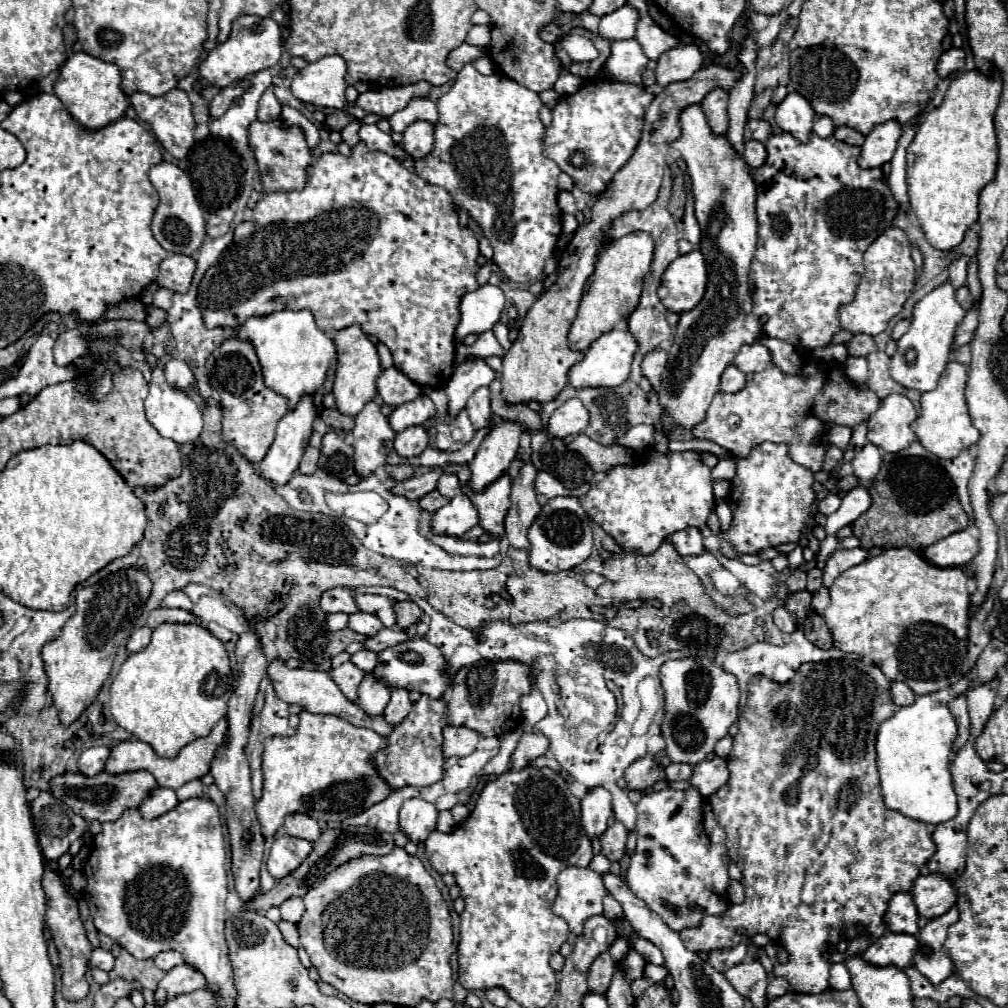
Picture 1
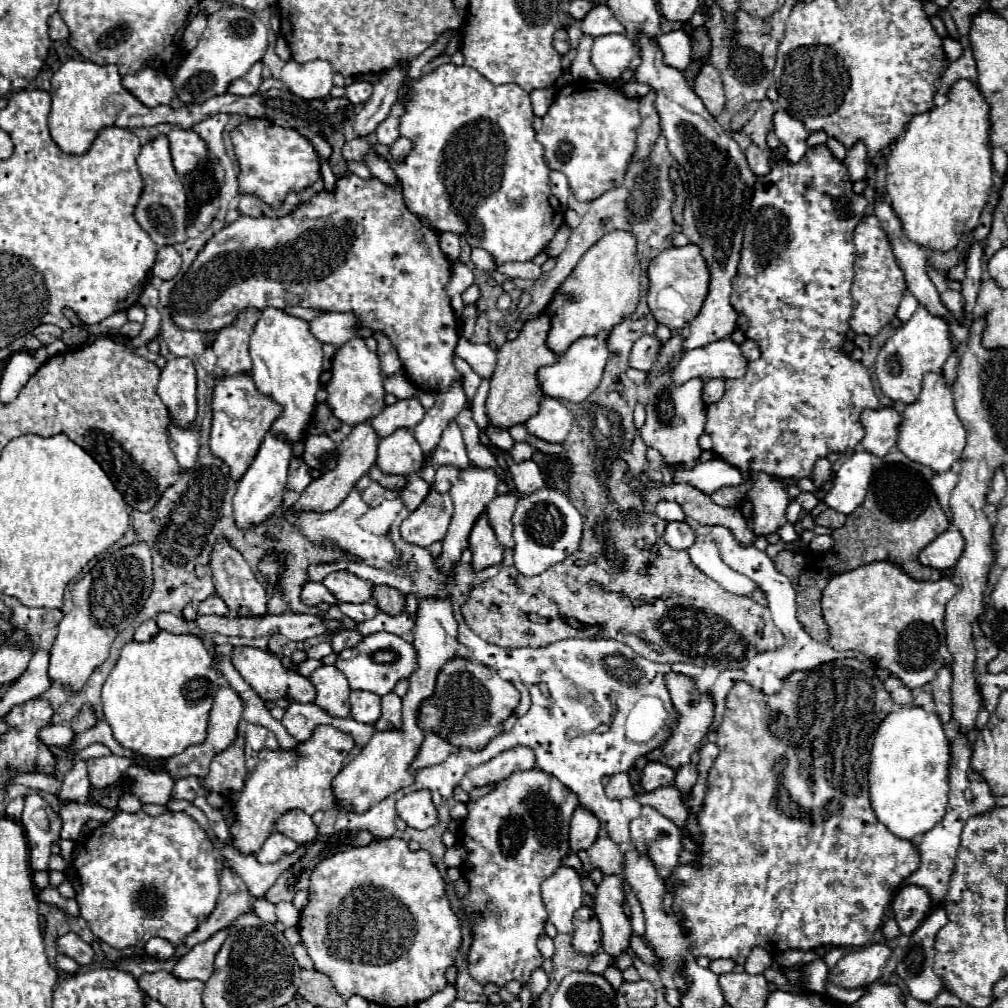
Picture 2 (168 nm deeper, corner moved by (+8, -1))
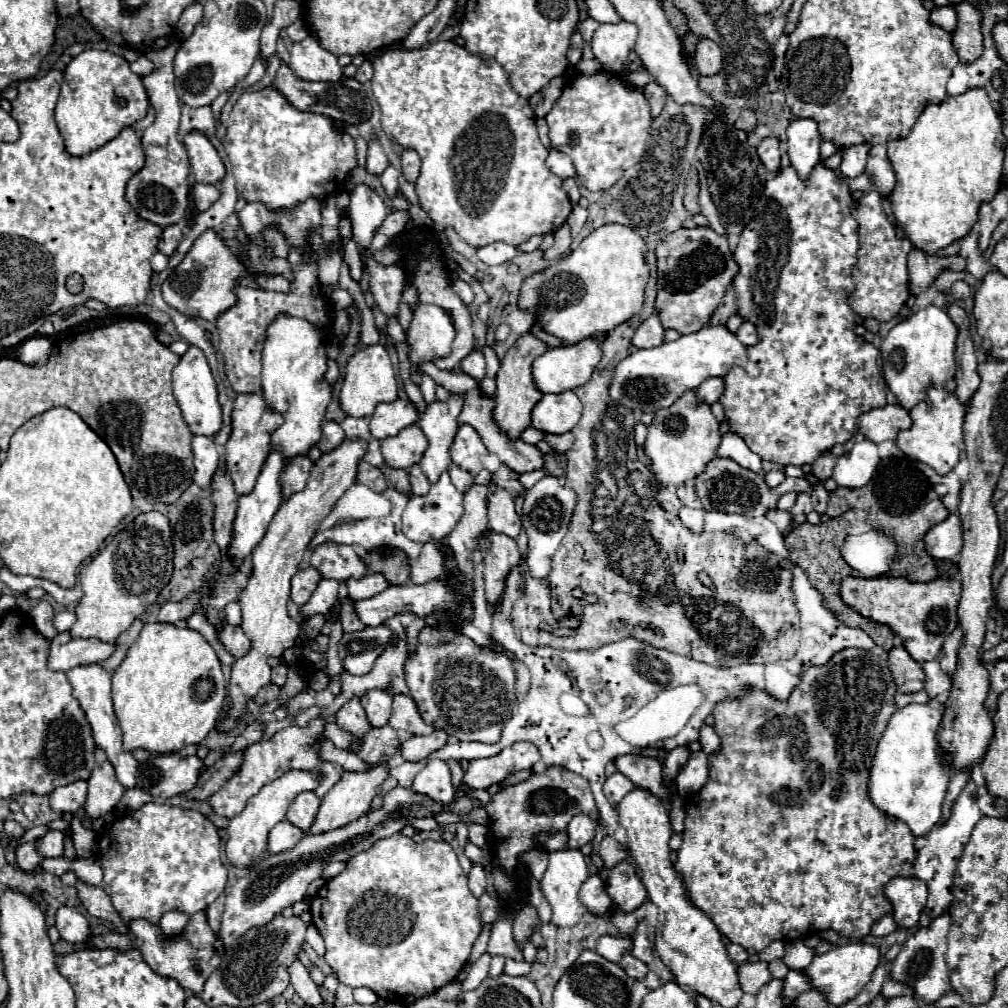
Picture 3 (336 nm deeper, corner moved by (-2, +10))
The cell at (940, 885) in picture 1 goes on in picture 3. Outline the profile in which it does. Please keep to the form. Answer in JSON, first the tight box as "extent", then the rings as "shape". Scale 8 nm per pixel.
{"extent":[885,878,927,928],"shape":[[[893,878],[885,888],[885,896],[893,906],[897,926],[913,928],[927,904],[927,886],[919,878]]]}

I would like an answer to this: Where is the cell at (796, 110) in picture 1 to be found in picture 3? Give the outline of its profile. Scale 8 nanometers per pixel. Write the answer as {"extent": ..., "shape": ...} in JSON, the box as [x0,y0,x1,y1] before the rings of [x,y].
{"extent":[787,120,821,178],"shape":[[[793,120],[787,128],[787,152],[791,166],[801,178],[807,178],[813,166],[821,160],[819,156],[821,136],[815,120]]]}

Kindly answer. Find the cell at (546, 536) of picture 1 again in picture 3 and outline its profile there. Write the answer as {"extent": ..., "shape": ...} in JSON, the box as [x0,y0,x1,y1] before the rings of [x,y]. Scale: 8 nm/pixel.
{"extent":[523,474,575,578],"shape":[[[547,474],[543,476],[531,490],[527,490],[525,494],[525,504],[523,504],[523,528],[527,532],[529,538],[529,546],[527,546],[527,566],[531,570],[531,576],[535,578],[545,578],[551,570],[551,558],[557,552],[563,536],[567,534],[569,522],[571,522],[571,512],[575,510],[575,490],[567,488],[565,484],[561,484],[559,478]]]}

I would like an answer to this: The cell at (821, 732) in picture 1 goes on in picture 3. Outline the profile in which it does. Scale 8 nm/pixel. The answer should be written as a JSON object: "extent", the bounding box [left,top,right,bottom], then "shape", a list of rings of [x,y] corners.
{"extent":[675,648,917,954],"shape":[[[847,648],[837,652],[823,666],[807,666],[801,672],[799,684],[785,700],[777,700],[765,690],[747,688],[747,692],[741,698],[725,698],[713,708],[713,718],[715,718],[713,728],[721,738],[721,750],[709,756],[711,768],[709,768],[707,784],[697,794],[685,798],[687,818],[683,830],[683,844],[677,850],[675,870],[681,872],[691,902],[715,922],[717,930],[725,938],[729,938],[729,942],[743,946],[749,954],[757,954],[773,940],[791,942],[791,940],[799,940],[799,936],[807,936],[811,932],[823,932],[823,930],[835,930],[837,934],[847,938],[865,938],[871,934],[871,926],[881,916],[891,912],[891,904],[885,898],[885,884],[895,876],[913,876],[913,862],[917,858],[915,838],[913,832],[907,828],[907,824],[875,808],[875,804],[869,798],[867,786],[869,786],[869,770],[871,770],[877,742],[891,714],[897,710],[895,694],[897,688],[885,658],[869,650]]]}

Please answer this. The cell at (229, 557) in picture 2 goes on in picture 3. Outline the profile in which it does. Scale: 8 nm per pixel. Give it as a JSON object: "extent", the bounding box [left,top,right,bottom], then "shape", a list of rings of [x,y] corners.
{"extent":[213,472,237,552],"shape":[[[225,472],[215,474],[215,518],[213,518],[213,528],[215,528],[215,542],[221,548],[221,552],[227,552],[227,544],[231,544],[231,532],[233,532],[233,522],[237,514],[237,492],[233,488],[231,478],[227,478]]]}

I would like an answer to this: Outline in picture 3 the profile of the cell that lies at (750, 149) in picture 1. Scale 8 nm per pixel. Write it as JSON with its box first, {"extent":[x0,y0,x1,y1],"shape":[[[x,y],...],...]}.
{"extent":[757,136,779,172],"shape":[[[773,136],[763,138],[757,146],[757,154],[767,170],[771,170],[771,172],[779,170],[779,140],[777,138],[773,138]]]}

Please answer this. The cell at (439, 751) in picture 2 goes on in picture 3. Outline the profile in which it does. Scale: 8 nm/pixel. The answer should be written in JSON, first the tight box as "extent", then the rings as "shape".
{"extent":[401,730,447,762],"shape":[[[435,730],[429,736],[411,736],[409,740],[401,742],[401,756],[409,762],[417,762],[427,758],[431,752],[443,748],[447,744],[447,732]]]}

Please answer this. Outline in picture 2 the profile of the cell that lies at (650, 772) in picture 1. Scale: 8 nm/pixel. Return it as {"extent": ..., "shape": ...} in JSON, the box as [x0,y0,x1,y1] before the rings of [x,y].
{"extent":[605,773,635,799],"shape":[[[617,773],[611,777],[611,781],[605,785],[605,795],[609,799],[625,799],[625,797],[631,797],[635,795],[633,791],[633,785],[631,785],[631,779],[627,773]]]}

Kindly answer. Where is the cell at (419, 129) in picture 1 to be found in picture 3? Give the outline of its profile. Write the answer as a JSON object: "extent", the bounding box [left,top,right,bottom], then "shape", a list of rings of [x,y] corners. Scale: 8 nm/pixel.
{"extent":[401,148,421,182],"shape":[[[405,148],[403,154],[401,154],[401,164],[403,164],[403,174],[409,182],[415,182],[417,176],[419,176],[419,166],[421,166],[421,160],[417,156],[417,152],[413,148]]]}

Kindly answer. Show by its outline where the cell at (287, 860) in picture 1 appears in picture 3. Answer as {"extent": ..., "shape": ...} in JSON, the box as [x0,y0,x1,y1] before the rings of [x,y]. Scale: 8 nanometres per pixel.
{"extent":[269,820,303,854],"shape":[[[283,820],[283,822],[275,824],[273,830],[269,832],[269,852],[271,854],[287,852],[287,850],[295,848],[295,844],[301,838],[303,838],[303,832],[299,828],[295,828],[291,822]]]}

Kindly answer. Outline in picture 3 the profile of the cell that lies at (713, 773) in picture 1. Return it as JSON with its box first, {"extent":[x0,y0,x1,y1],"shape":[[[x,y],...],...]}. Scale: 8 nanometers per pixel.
{"extent":[675,750,709,798],"shape":[[[703,750],[693,752],[683,770],[679,772],[675,784],[677,784],[677,794],[681,798],[699,792],[699,788],[705,786],[709,776],[709,764],[707,764],[707,754]]]}

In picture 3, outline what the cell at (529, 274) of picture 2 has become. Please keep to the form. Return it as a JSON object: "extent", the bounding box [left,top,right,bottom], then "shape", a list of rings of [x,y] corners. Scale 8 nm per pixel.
{"extent":[543,224,571,260],"shape":[[[569,224],[561,226],[557,232],[555,232],[555,242],[549,250],[545,250],[543,258],[545,260],[557,260],[561,258],[567,250],[569,250],[569,244],[571,244],[571,234],[569,234]]]}

